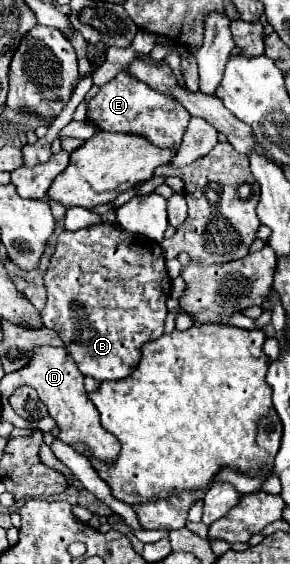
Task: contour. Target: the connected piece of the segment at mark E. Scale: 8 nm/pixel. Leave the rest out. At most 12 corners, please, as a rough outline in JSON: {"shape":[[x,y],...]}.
{"shape":[[118,73],[90,101],[104,131],[180,145],[190,113]]}

